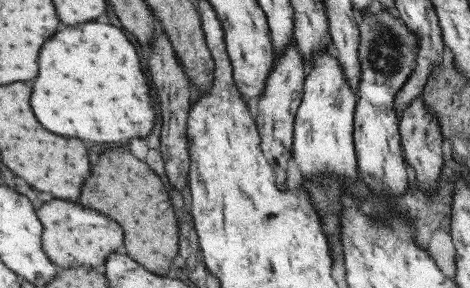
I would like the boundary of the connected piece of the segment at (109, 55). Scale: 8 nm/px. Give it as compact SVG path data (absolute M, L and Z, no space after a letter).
M95 20L69 25L57 31L51 41L45 41L37 57L37 67L39 71L37 79L33 81L29 105L43 129L61 137L117 145L125 145L131 137L145 137L151 134L155 121L152 87L139 67L135 47L127 40L123 30Z

